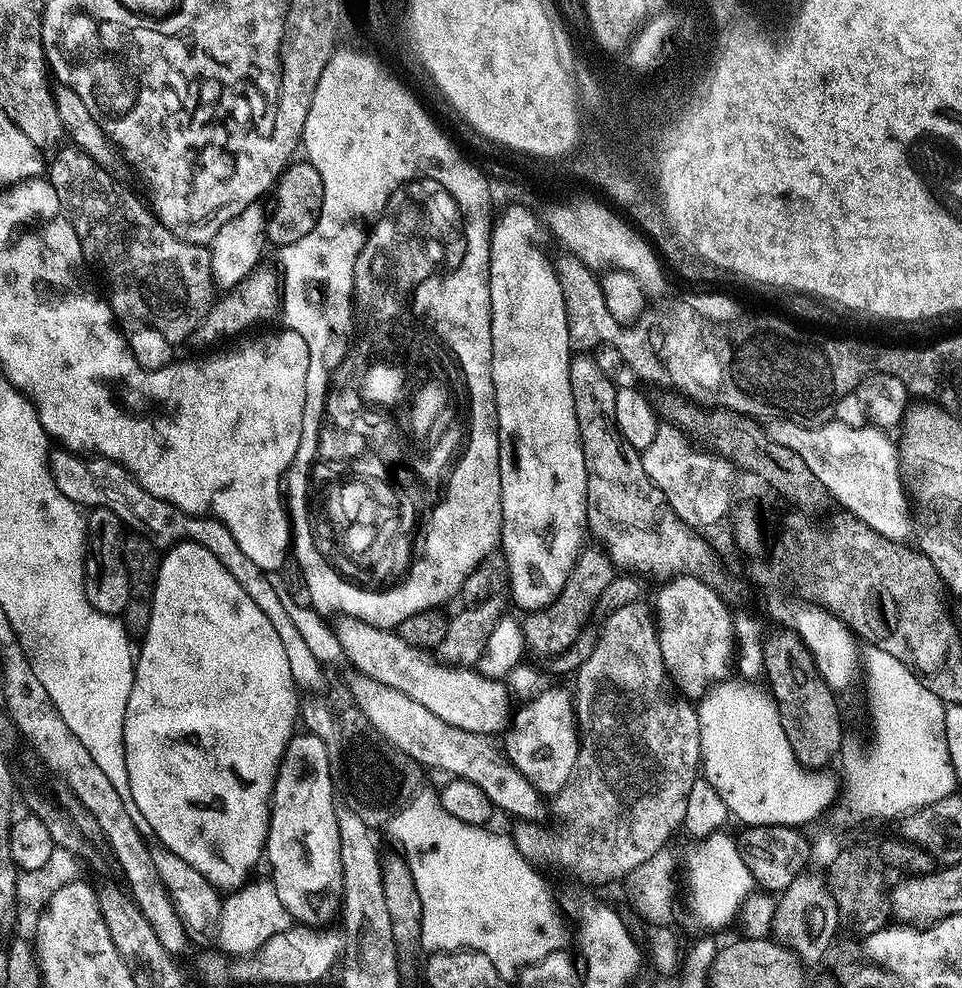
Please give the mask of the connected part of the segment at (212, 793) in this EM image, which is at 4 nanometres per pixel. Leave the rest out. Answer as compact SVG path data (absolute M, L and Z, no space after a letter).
M181 542L173 544L171 548L163 553L160 569L156 575L156 589L152 595L152 613L150 614L150 626L147 632L142 637L140 650L134 660L134 671L136 677L132 683L130 690L130 702L126 702L126 718L124 719L124 745L126 746L126 774L130 778L130 794L134 798L134 806L138 806L138 810L142 810L142 818L147 827L152 827L152 832L158 839L164 843L163 847L167 851L173 852L178 858L182 858L194 867L195 870L205 876L209 882L217 890L235 890L241 888L243 884L249 883L250 877L253 875L252 867L256 863L261 863L262 857L266 852L268 842L268 813L272 806L272 791L274 790L274 782L278 774L278 766L280 759L284 756L284 751L289 742L292 741L294 733L298 728L298 713L302 703L301 697L298 695L298 689L294 678L290 674L290 662L286 659L286 650L282 646L282 638L278 638L278 630L274 630L274 626L270 626L270 618L266 618L266 614L262 614L262 610L258 610L258 606L254 606L254 598L250 598L250 594L246 594L246 590L242 590L242 586L238 586L238 582L234 582L234 574L230 574L230 570L226 570L226 566L222 566L222 562L218 562L218 558L214 558L214 554L210 554L210 550L206 550L206 546L201 544L193 544L191 542Z

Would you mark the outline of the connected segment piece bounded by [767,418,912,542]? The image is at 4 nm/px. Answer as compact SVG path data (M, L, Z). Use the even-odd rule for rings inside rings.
M784 418L781 424L776 424L773 428L767 429L770 440L781 443L782 446L789 447L802 458L803 462L814 472L816 478L820 479L830 493L831 499L836 499L841 509L852 512L862 522L869 524L878 534L882 534L891 540L907 541L908 535L912 532L912 516L908 513L908 496L904 493L904 488L900 485L900 472L896 469L898 465L898 448L895 443L887 440L885 433L875 426L867 426L854 429L840 423L830 425L824 424L821 428L803 428L800 422L793 422ZM832 436L837 440L836 452L832 449Z

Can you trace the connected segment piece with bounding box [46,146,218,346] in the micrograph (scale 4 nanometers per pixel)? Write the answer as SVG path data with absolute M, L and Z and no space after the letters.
M61 147L55 153L57 156L50 160L46 168L46 179L54 186L58 202L62 202L64 217L70 226L74 226L74 234L78 234L85 261L104 272L108 279L106 299L112 305L113 312L117 317L129 316L136 320L132 322L158 330L173 346L180 346L183 340L191 341L198 326L218 300L216 280L212 276L211 251L203 243L193 242L167 228L149 205L147 208L138 197L112 177L113 173L109 169L98 166L94 158L79 148L67 147Z

